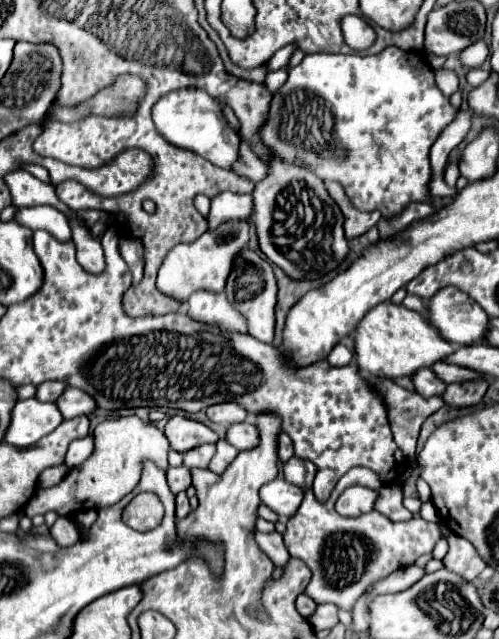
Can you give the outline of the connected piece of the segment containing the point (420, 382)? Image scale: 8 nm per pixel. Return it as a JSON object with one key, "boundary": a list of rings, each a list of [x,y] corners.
{"boundary":[[[421,368],[421,370],[417,370],[417,372],[411,376],[411,382],[415,384],[415,390],[417,390],[421,396],[425,396],[425,398],[445,392],[445,384],[433,374],[431,368]]]}

